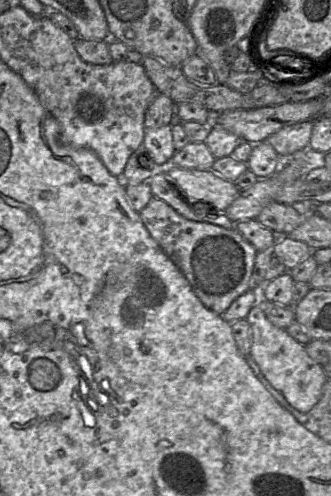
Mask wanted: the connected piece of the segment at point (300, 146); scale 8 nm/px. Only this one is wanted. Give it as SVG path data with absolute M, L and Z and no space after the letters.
M304 121L281 128L270 135L268 142L281 158L307 151L314 121Z

